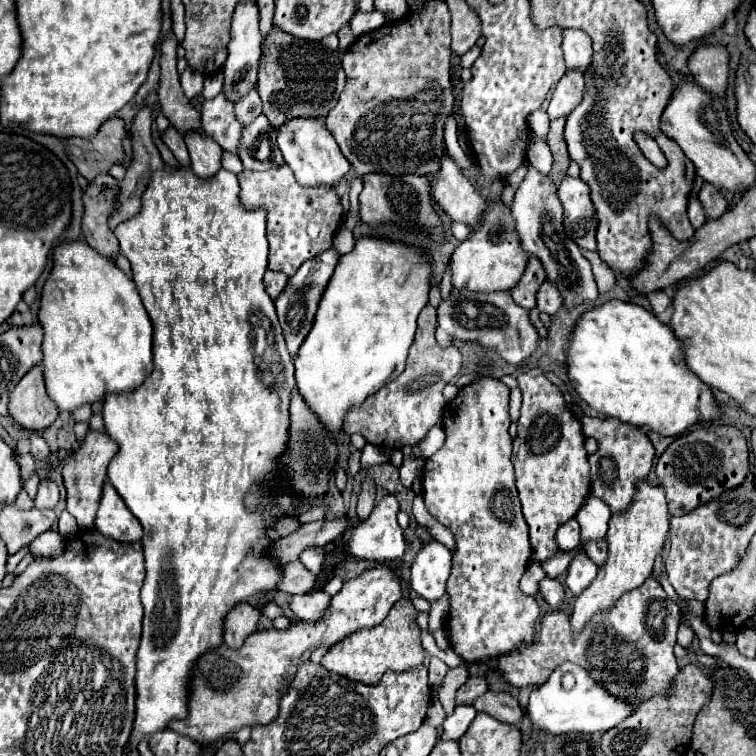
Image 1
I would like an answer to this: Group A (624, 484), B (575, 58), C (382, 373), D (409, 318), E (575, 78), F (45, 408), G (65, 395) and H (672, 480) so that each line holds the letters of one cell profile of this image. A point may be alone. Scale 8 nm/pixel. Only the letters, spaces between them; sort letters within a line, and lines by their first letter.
A
B
C D
E
F
G
H

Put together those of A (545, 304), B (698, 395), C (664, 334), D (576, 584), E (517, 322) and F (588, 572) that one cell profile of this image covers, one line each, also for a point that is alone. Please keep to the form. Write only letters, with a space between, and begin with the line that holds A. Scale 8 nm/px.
A
B C
D F
E

